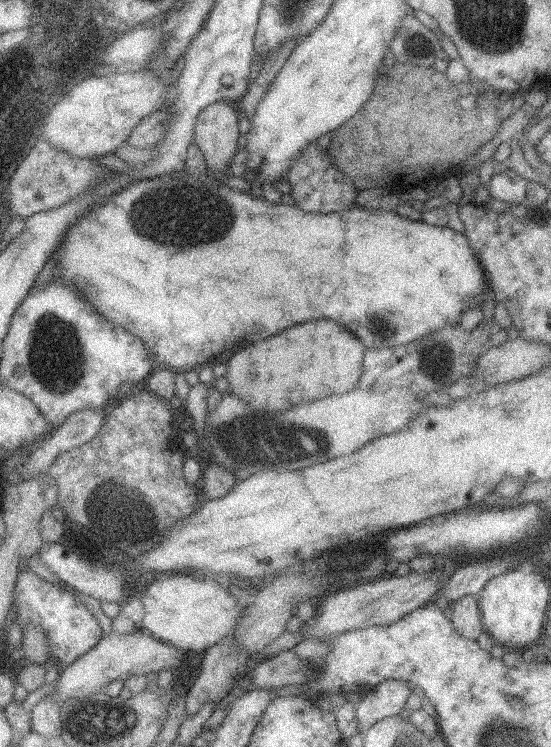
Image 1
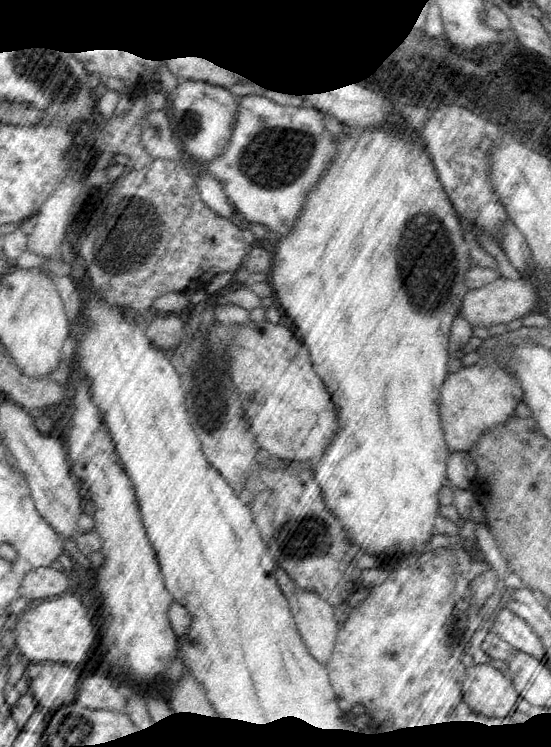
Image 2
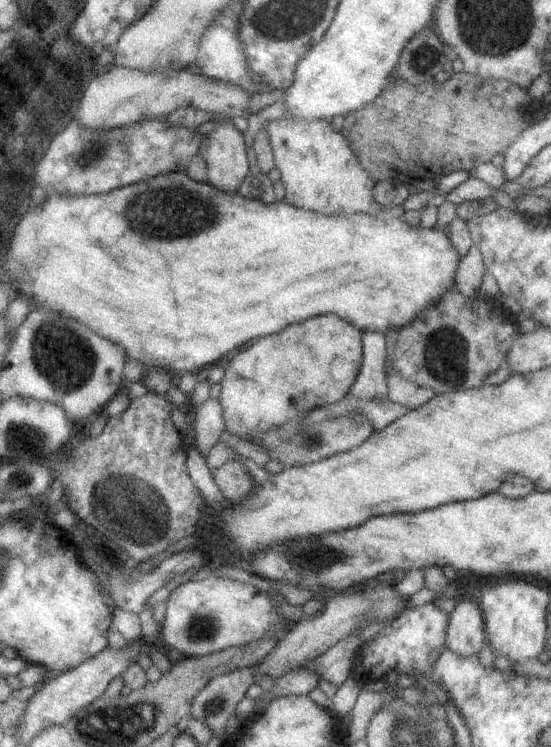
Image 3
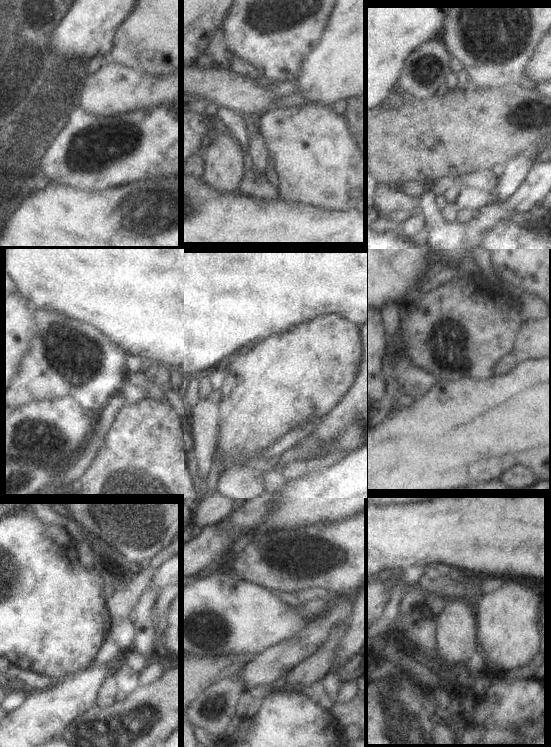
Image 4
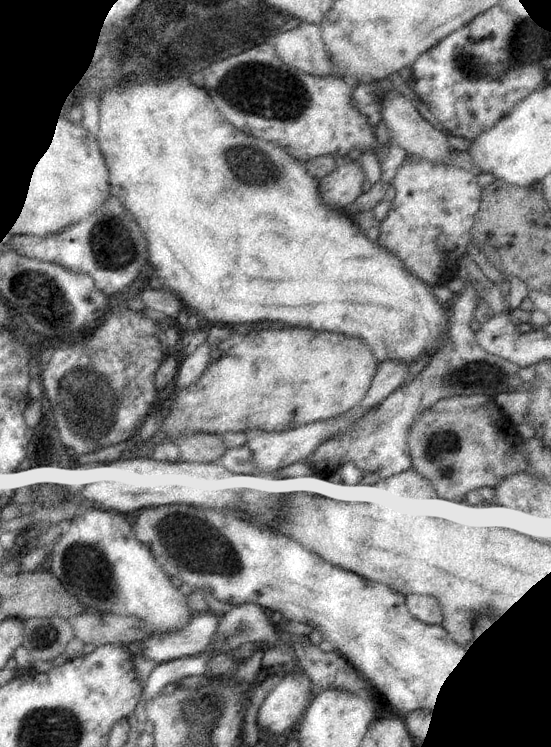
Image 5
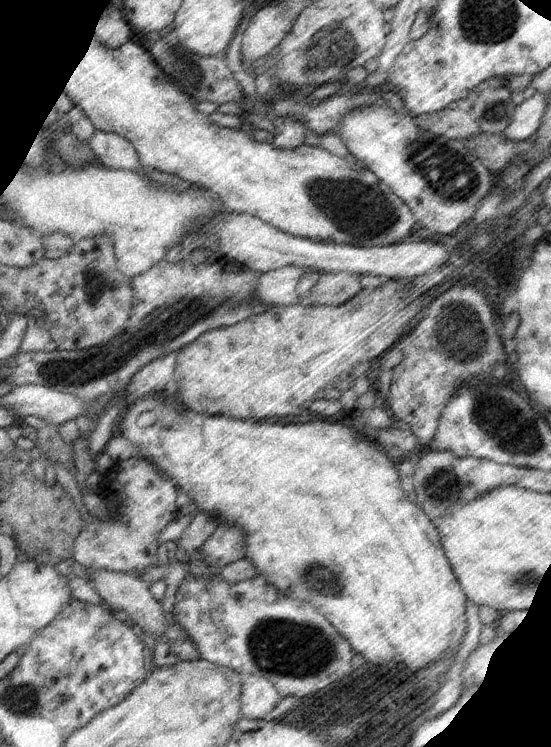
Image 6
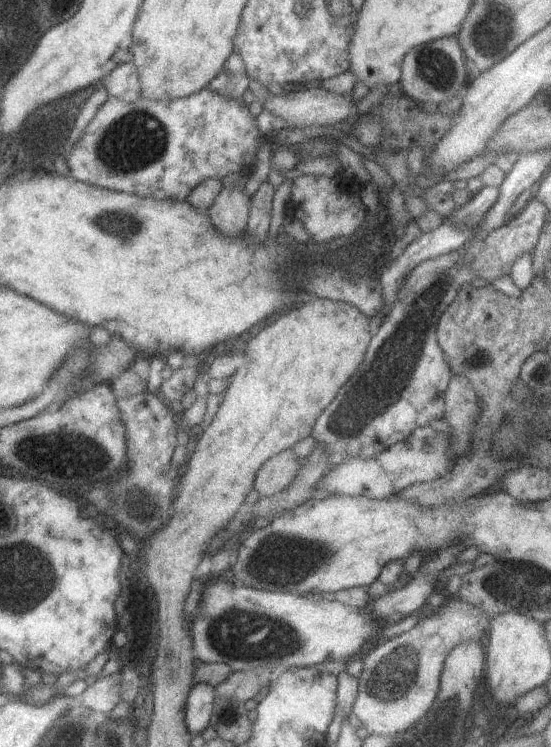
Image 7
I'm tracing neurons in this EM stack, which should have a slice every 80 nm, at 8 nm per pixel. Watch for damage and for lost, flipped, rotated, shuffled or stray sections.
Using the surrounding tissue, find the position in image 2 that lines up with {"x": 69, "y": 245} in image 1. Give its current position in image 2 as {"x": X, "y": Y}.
{"x": 387, "y": 157}

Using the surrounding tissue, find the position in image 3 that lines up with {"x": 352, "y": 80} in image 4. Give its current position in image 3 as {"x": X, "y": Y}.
{"x": 357, "y": 88}

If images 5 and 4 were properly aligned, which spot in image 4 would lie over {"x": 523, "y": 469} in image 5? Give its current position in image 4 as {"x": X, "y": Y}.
{"x": 537, "y": 317}

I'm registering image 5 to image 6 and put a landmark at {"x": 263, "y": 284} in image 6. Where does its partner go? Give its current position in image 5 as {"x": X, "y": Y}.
{"x": 285, "y": 458}

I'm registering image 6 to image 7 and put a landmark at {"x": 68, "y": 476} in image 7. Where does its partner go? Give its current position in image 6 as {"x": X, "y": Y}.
{"x": 506, "y": 393}

